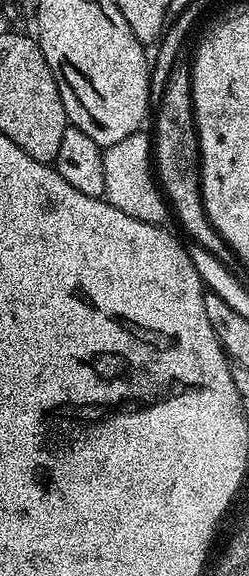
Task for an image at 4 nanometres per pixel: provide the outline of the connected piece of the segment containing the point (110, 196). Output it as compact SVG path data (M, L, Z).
M145 130L132 132L124 141L116 141L103 150L104 181L106 182L107 203L116 209L128 213L128 217L136 217L145 223L165 224L168 203L164 198L159 184L156 182L156 171L152 166L152 139Z

